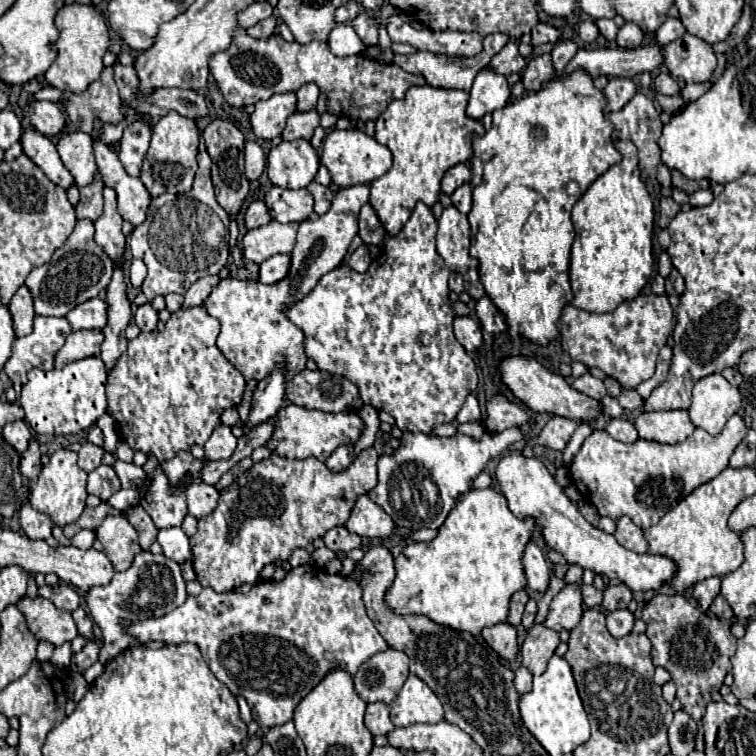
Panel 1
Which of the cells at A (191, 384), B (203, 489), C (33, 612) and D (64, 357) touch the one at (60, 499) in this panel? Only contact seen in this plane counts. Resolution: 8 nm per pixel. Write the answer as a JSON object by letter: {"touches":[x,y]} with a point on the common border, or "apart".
{"A":"apart","B":"apart","C":"apart","D":"apart"}

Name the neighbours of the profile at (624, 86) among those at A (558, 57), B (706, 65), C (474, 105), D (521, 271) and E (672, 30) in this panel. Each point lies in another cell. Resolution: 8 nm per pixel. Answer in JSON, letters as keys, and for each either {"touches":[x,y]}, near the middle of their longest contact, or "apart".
{"A":"apart","B":"apart","C":"apart","D":{"touches":[605,100]},"E":"apart"}

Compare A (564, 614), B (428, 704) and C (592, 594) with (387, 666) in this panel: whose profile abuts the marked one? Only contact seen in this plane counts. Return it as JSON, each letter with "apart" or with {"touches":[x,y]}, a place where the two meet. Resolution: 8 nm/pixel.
{"A":"apart","B":{"touches":[399,689]},"C":"apart"}

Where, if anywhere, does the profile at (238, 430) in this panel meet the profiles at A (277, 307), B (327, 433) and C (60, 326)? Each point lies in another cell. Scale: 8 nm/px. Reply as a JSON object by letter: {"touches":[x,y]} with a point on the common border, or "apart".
{"A":{"touches":[272,371]},"B":{"touches":[279,409]},"C":"apart"}

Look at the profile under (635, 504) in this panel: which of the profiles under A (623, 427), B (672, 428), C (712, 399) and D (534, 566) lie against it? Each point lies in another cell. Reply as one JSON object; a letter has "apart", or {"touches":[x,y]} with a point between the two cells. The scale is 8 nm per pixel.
{"A":{"touches":[618,439]},"B":{"touches":[667,443]},"C":{"touches":[721,430]},"D":"apart"}

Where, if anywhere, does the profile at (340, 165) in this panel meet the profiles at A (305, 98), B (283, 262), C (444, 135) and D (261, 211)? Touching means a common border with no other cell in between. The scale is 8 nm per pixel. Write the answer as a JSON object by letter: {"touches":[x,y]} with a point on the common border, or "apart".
{"A":"apart","B":"apart","C":{"touches":[391,159]},"D":"apart"}

